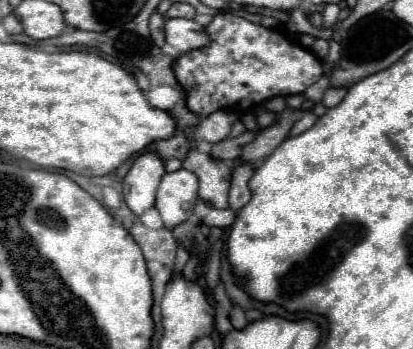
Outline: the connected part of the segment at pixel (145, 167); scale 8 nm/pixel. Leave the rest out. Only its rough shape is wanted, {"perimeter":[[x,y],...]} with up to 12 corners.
{"perimeter":[[144,153],[124,177],[124,201],[134,215],[154,207],[164,163]]}

